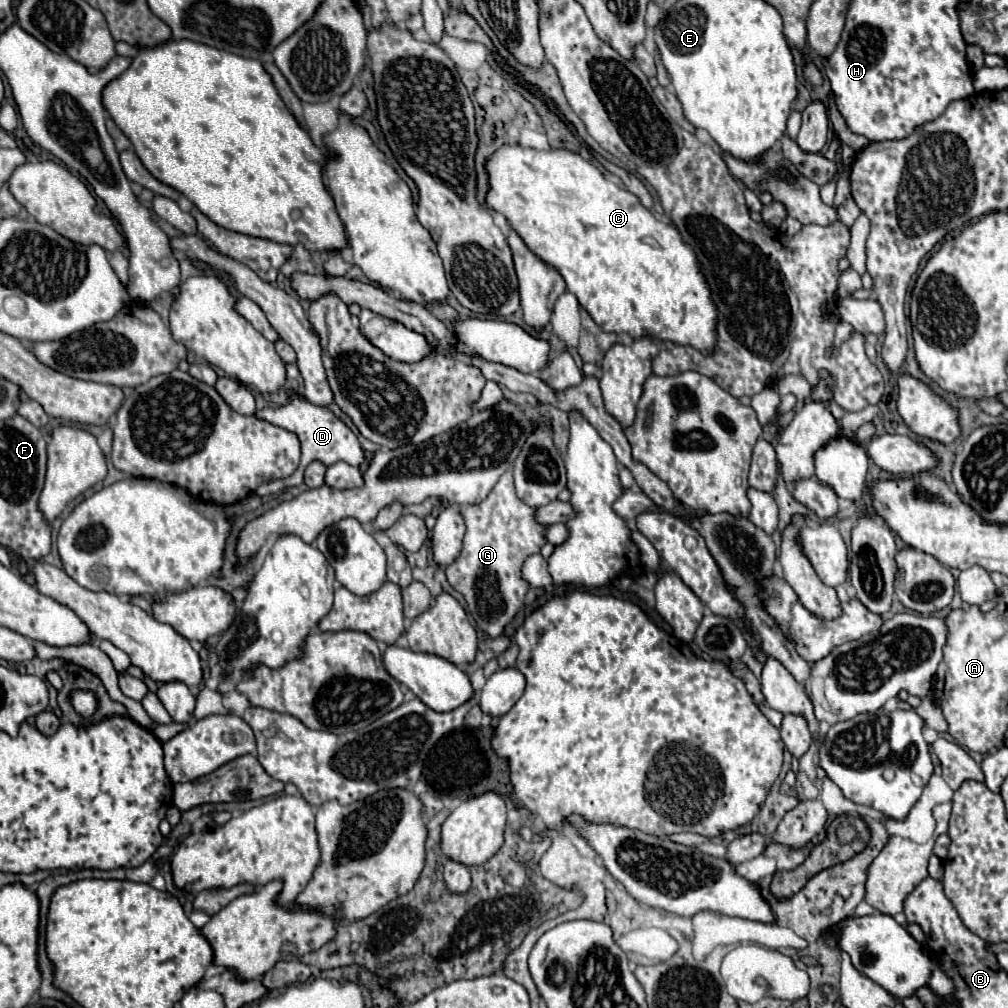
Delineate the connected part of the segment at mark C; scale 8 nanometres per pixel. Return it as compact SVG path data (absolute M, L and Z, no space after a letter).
M501 145L489 155L485 169L489 175L485 205L505 215L529 251L561 273L567 291L579 299L581 307L589 311L601 329L609 329L611 333L625 331L635 339L651 335L677 345L693 345L701 353L713 349L713 341L717 341L717 311L713 309L713 301L709 301L709 285L705 285L693 249L681 241L673 225L657 221L633 193L607 181L597 167L567 149L537 151L521 145Z

